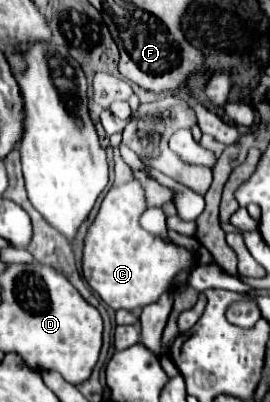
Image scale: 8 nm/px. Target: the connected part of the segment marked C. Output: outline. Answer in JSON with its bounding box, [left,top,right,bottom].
[82,181,194,313]

